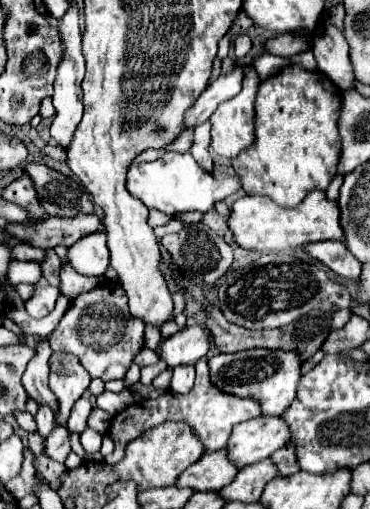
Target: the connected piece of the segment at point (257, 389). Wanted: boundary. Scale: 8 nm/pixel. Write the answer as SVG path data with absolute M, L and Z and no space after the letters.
M252 348L234 354L218 354L208 360L210 378L212 382L228 394L236 394L240 398L254 398L262 406L262 414L282 414L294 394L298 392L300 372L308 358L300 350L266 350L266 348Z

